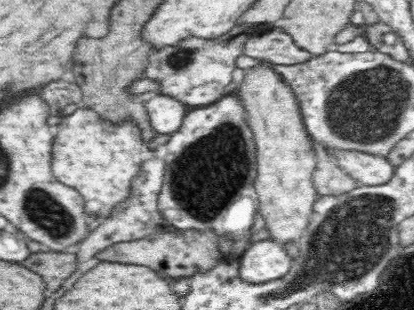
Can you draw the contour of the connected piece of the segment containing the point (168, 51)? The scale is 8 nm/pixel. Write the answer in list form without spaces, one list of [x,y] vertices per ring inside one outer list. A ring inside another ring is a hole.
[[[239,22],[219,37],[187,36],[172,46],[161,46],[149,54],[146,77],[159,81],[158,93],[169,94],[189,108],[209,105],[225,93],[236,59],[244,54],[245,43],[257,33],[261,31],[255,31],[255,24]]]

